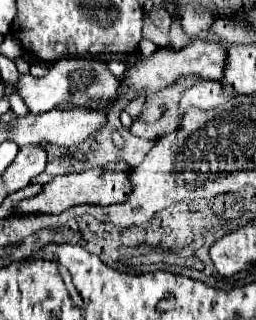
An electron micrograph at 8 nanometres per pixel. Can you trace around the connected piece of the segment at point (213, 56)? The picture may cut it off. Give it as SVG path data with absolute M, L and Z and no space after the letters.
M193 40L181 50L161 48L151 58L143 58L131 68L127 68L121 88L133 88L137 92L155 92L173 84L179 76L195 74L207 80L221 80L221 72L225 72L225 46L217 40Z

